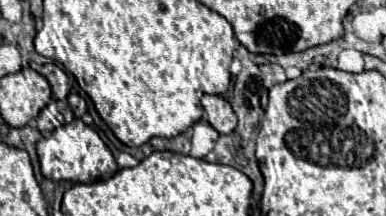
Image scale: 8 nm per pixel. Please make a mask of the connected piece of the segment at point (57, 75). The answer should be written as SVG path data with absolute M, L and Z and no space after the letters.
M54 62L44 64L42 70L40 70L40 74L50 82L52 98L64 102L66 96L68 96L68 90L70 90L68 74L62 72Z

